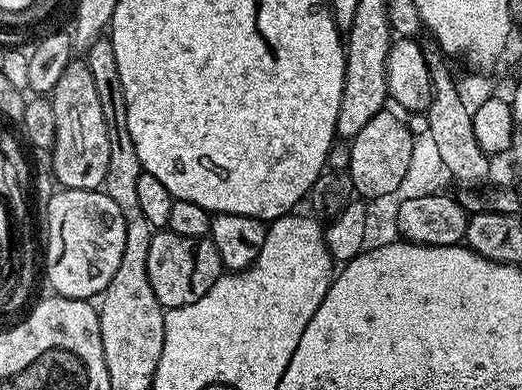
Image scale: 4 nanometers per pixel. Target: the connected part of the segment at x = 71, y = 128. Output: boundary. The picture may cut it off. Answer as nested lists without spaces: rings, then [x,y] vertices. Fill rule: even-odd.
[[[74,59],[68,67],[64,67],[64,75],[60,75],[60,83],[56,83],[52,94],[53,105],[56,113],[56,135],[52,152],[49,154],[50,165],[54,168],[54,177],[57,183],[64,189],[102,189],[106,184],[106,176],[108,175],[108,127],[104,123],[104,111],[100,111],[100,99],[96,96],[96,83],[92,79],[92,71],[88,71],[85,60]]]

